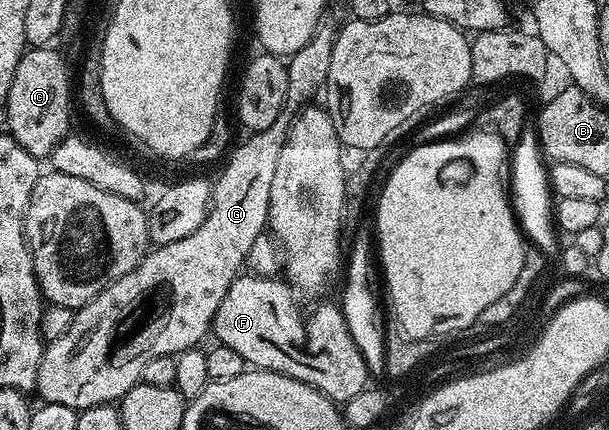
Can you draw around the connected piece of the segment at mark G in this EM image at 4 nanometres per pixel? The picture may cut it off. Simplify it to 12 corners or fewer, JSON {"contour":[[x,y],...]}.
{"contour":[[339,23],[287,59],[285,108],[234,146],[209,216],[44,348],[36,394],[116,404],[210,334],[266,230],[279,153]]}

